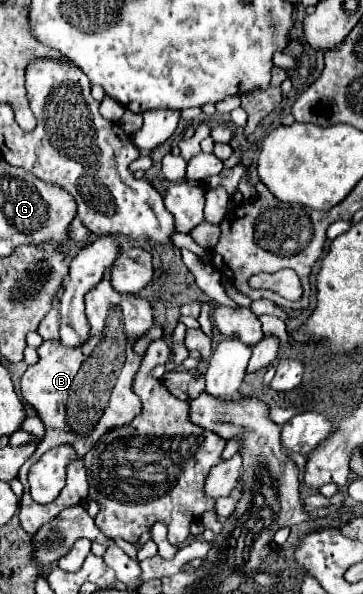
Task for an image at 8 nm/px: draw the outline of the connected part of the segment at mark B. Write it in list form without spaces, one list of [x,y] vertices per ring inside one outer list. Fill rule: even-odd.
[[[105,275],[99,285],[95,285],[85,295],[85,313],[91,325],[91,341],[79,349],[63,349],[59,341],[45,341],[37,349],[39,363],[29,367],[21,377],[23,401],[37,411],[45,425],[45,437],[37,445],[37,451],[19,469],[19,481],[25,487],[19,519],[21,527],[29,535],[37,533],[45,523],[53,521],[65,507],[71,507],[87,497],[89,481],[83,463],[85,453],[97,445],[103,433],[131,423],[133,417],[141,413],[141,401],[131,389],[133,373],[141,365],[141,357],[133,353],[133,343],[153,325],[151,303],[139,295],[115,291],[111,287],[109,275]],[[67,443],[73,445],[77,455],[77,459],[67,465],[67,483],[53,503],[39,505],[29,495],[29,469],[41,459],[43,453]]]

